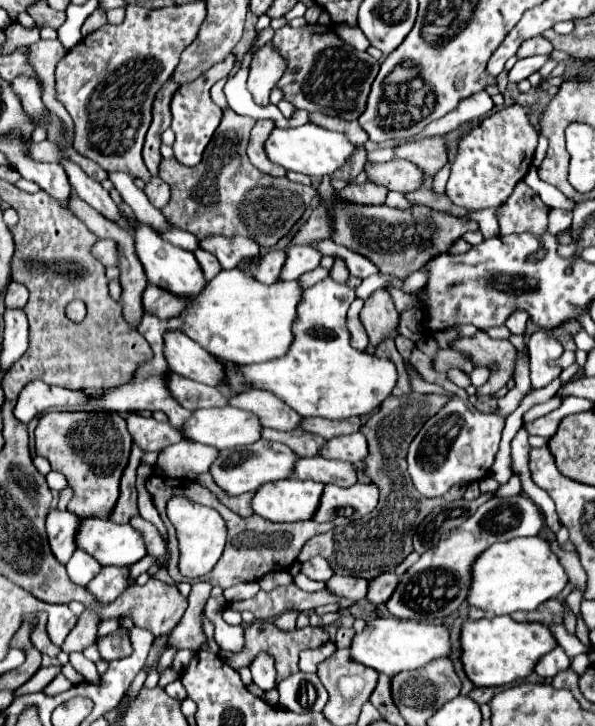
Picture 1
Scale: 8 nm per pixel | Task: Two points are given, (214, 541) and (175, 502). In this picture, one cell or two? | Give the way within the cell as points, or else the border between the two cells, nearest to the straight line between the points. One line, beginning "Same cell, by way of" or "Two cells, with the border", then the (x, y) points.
Same cell, by way of (196, 521)

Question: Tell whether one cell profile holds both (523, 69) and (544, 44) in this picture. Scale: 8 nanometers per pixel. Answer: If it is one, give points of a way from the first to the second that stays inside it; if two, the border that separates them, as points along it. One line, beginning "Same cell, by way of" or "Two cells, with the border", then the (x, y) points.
Two cells, with the border (519, 60), (534, 55), (551, 55)

